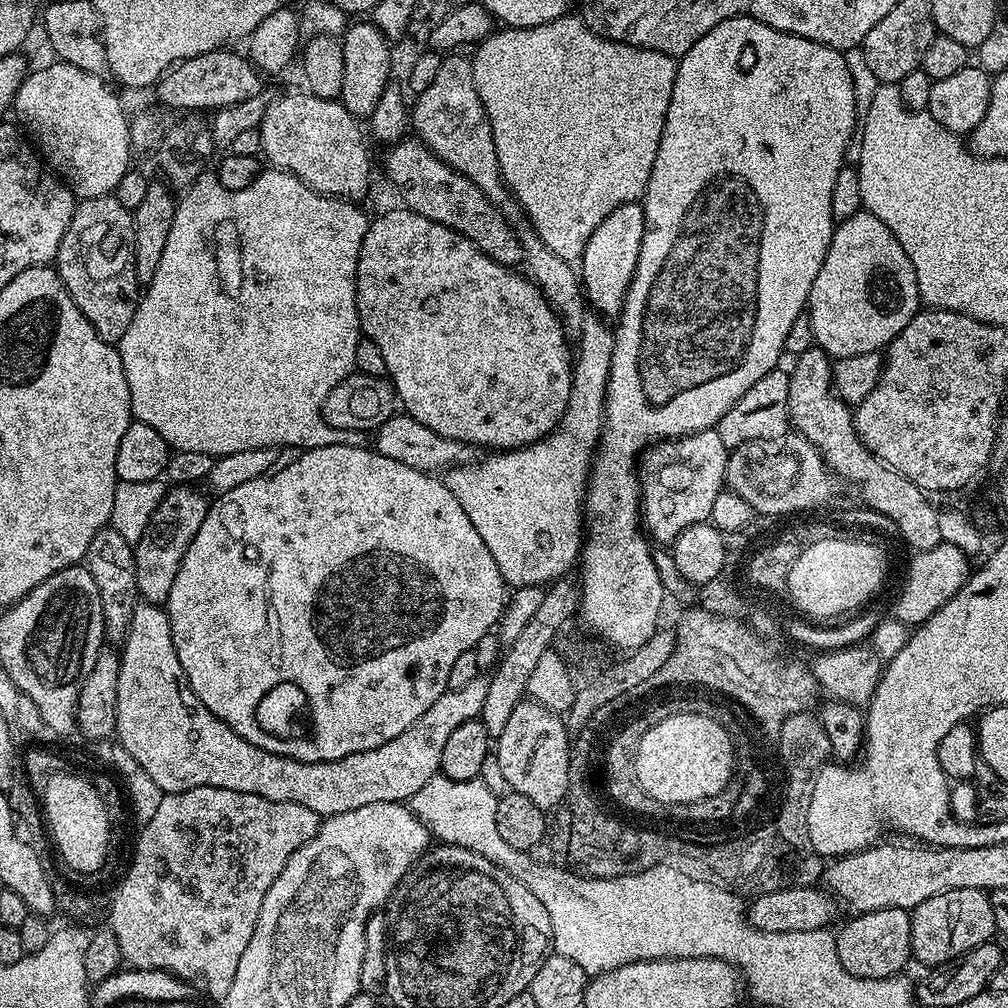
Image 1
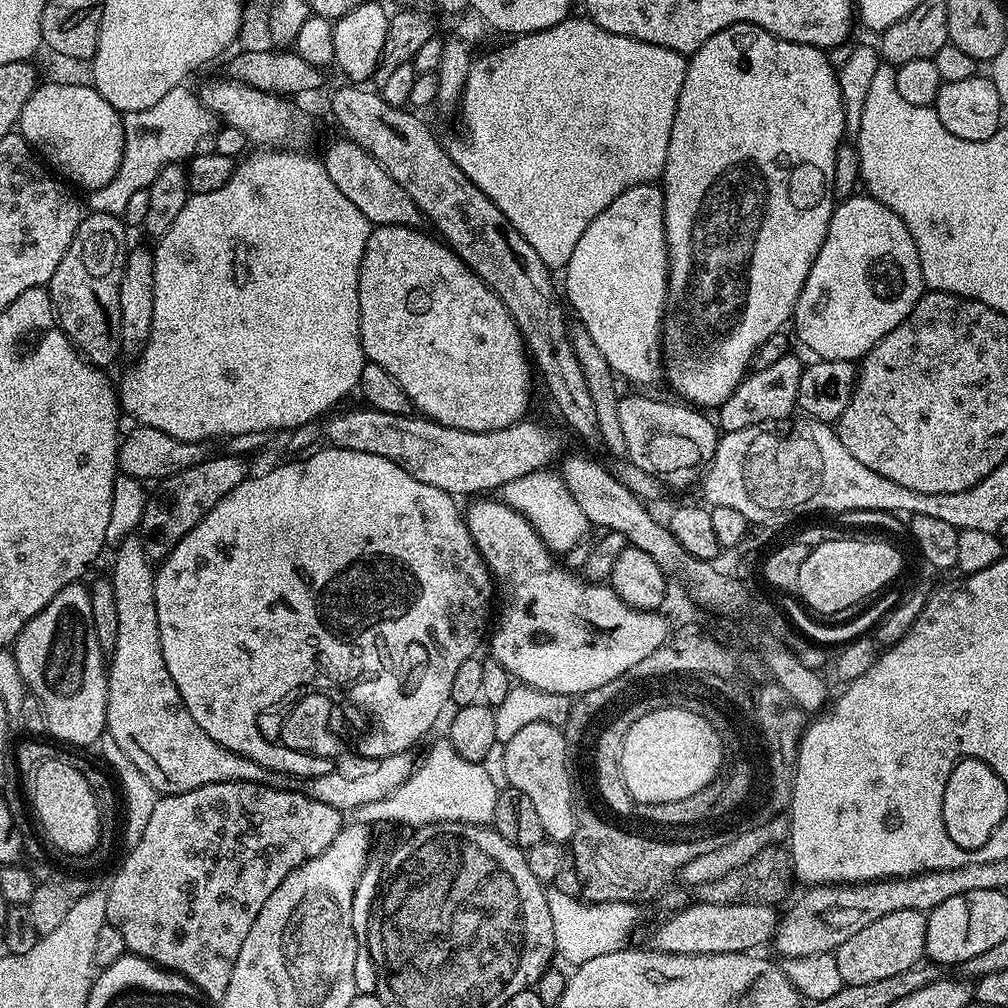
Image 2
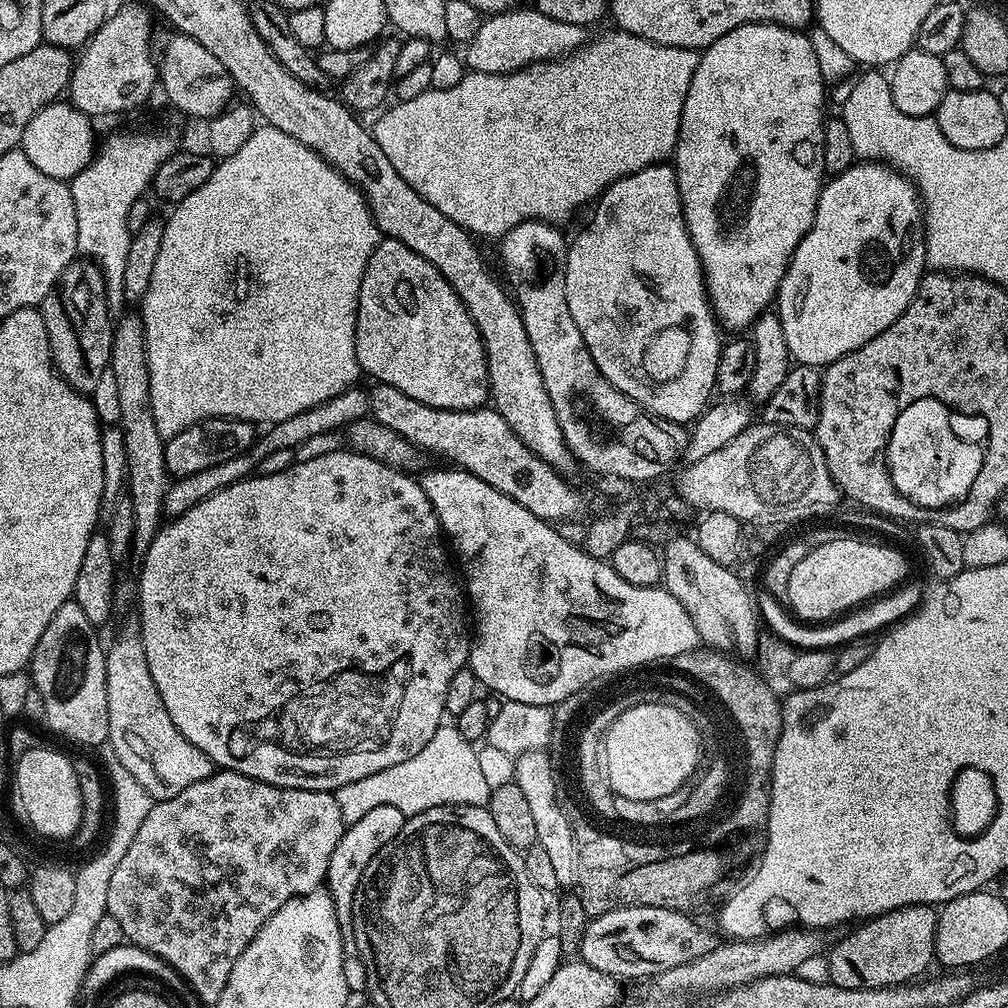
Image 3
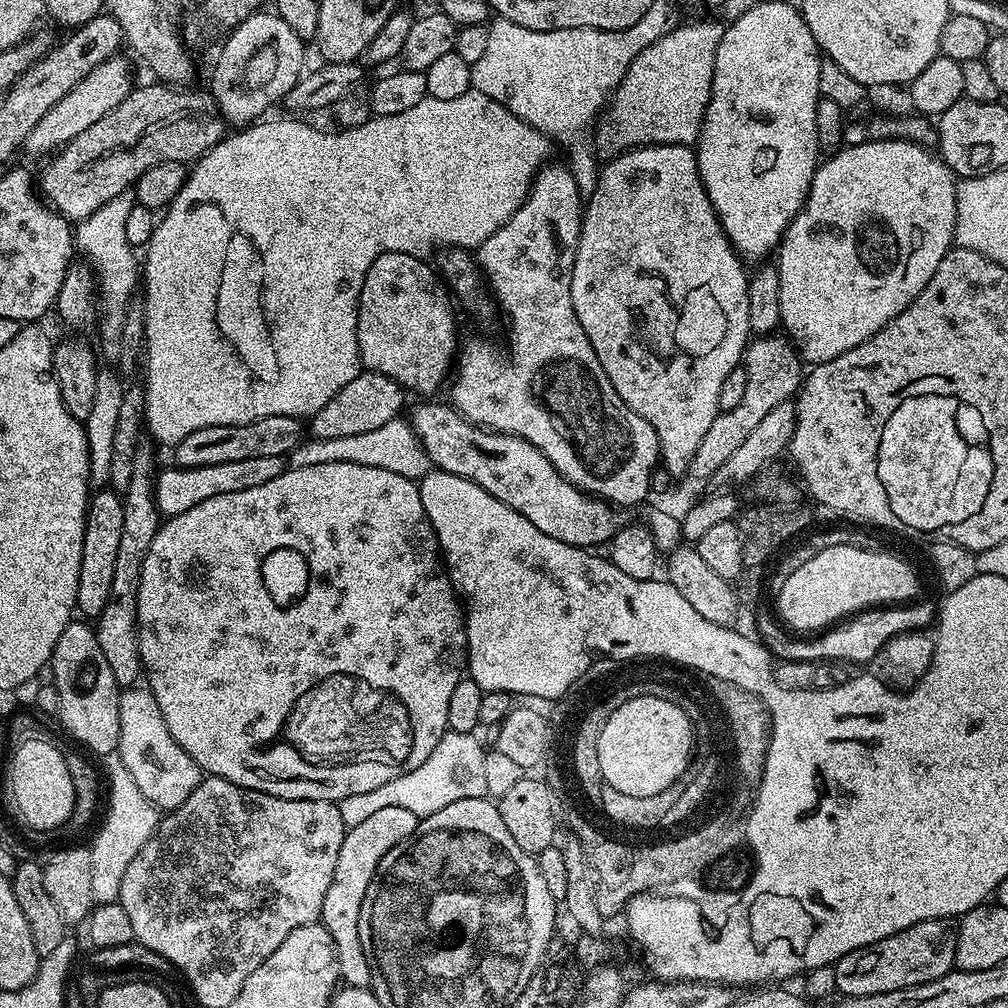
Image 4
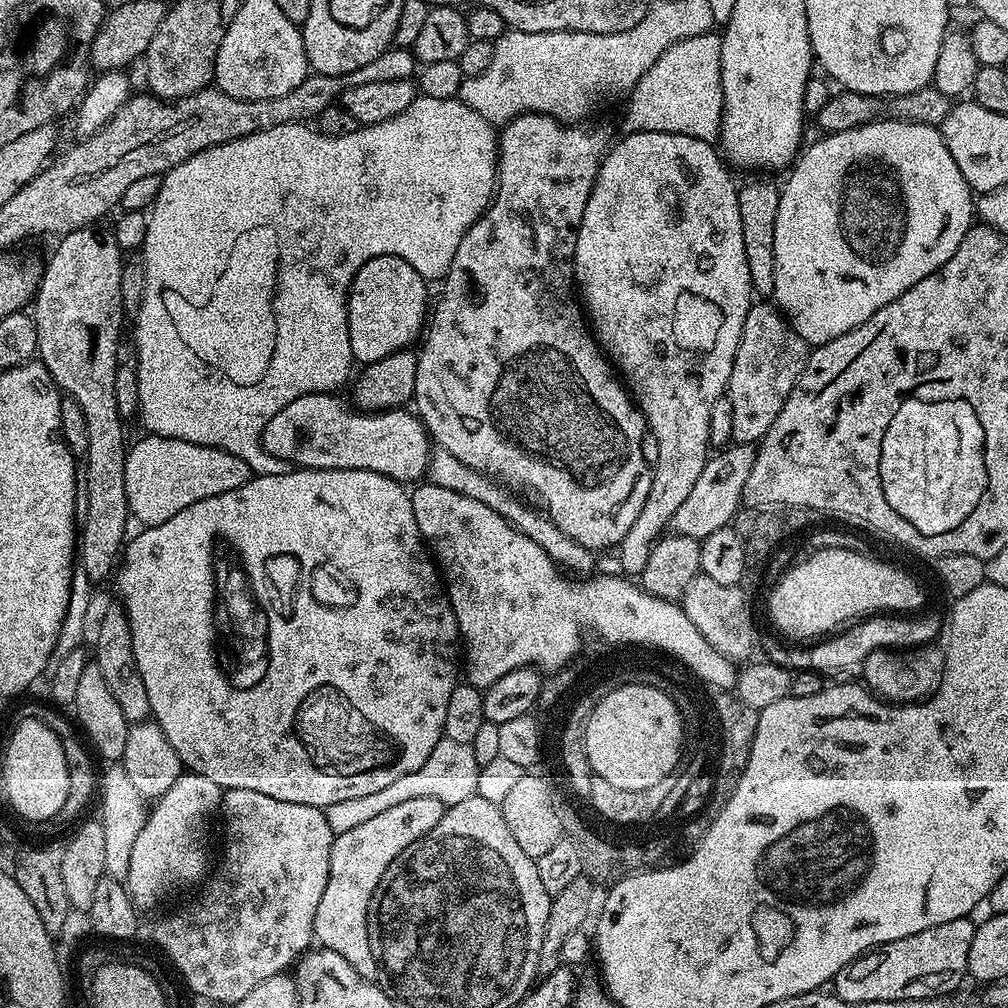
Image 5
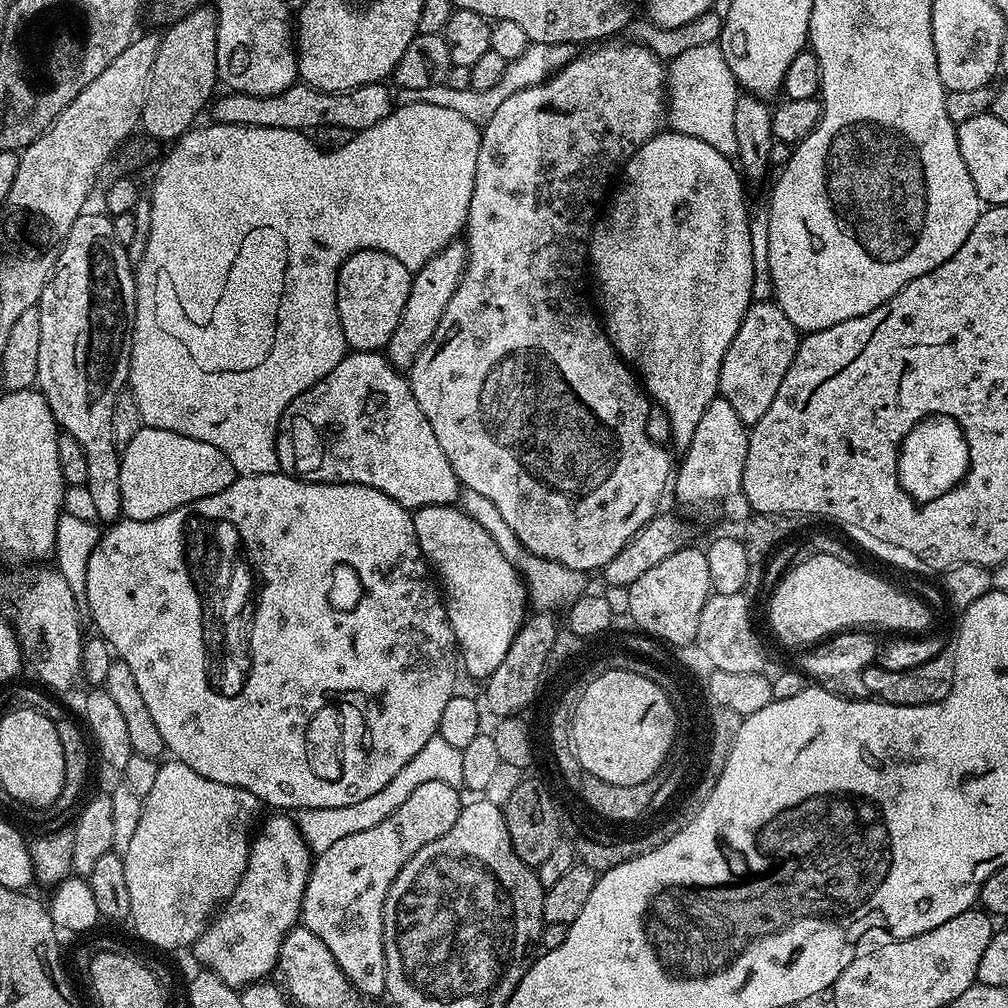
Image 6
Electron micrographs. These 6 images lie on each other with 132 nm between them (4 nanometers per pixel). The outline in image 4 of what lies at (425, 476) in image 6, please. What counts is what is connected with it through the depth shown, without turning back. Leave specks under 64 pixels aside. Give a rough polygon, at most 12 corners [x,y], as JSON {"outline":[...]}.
{"outline":[[297,417],[206,426],[173,447],[179,468],[287,457]]}

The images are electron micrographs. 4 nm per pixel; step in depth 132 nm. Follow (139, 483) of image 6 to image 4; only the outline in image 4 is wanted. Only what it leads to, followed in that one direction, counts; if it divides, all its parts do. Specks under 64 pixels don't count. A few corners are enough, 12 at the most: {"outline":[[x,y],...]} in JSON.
{"outline":[[282,456],[218,466],[169,467],[154,481],[164,518],[262,486],[284,472]]}

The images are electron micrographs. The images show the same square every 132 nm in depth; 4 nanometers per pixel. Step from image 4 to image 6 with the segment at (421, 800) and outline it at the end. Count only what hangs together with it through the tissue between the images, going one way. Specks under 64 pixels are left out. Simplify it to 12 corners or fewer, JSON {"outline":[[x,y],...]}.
{"outline":[[432,736],[378,794],[294,819],[319,854],[390,818],[426,782],[464,783],[461,749]]}

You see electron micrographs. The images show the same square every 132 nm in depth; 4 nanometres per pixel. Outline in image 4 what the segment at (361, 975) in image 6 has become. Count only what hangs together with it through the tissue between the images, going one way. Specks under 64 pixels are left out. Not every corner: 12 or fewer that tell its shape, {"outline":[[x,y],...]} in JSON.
{"outline":[[382,806],[345,831],[320,920],[341,969],[361,963],[358,914],[386,850],[418,818]]}

